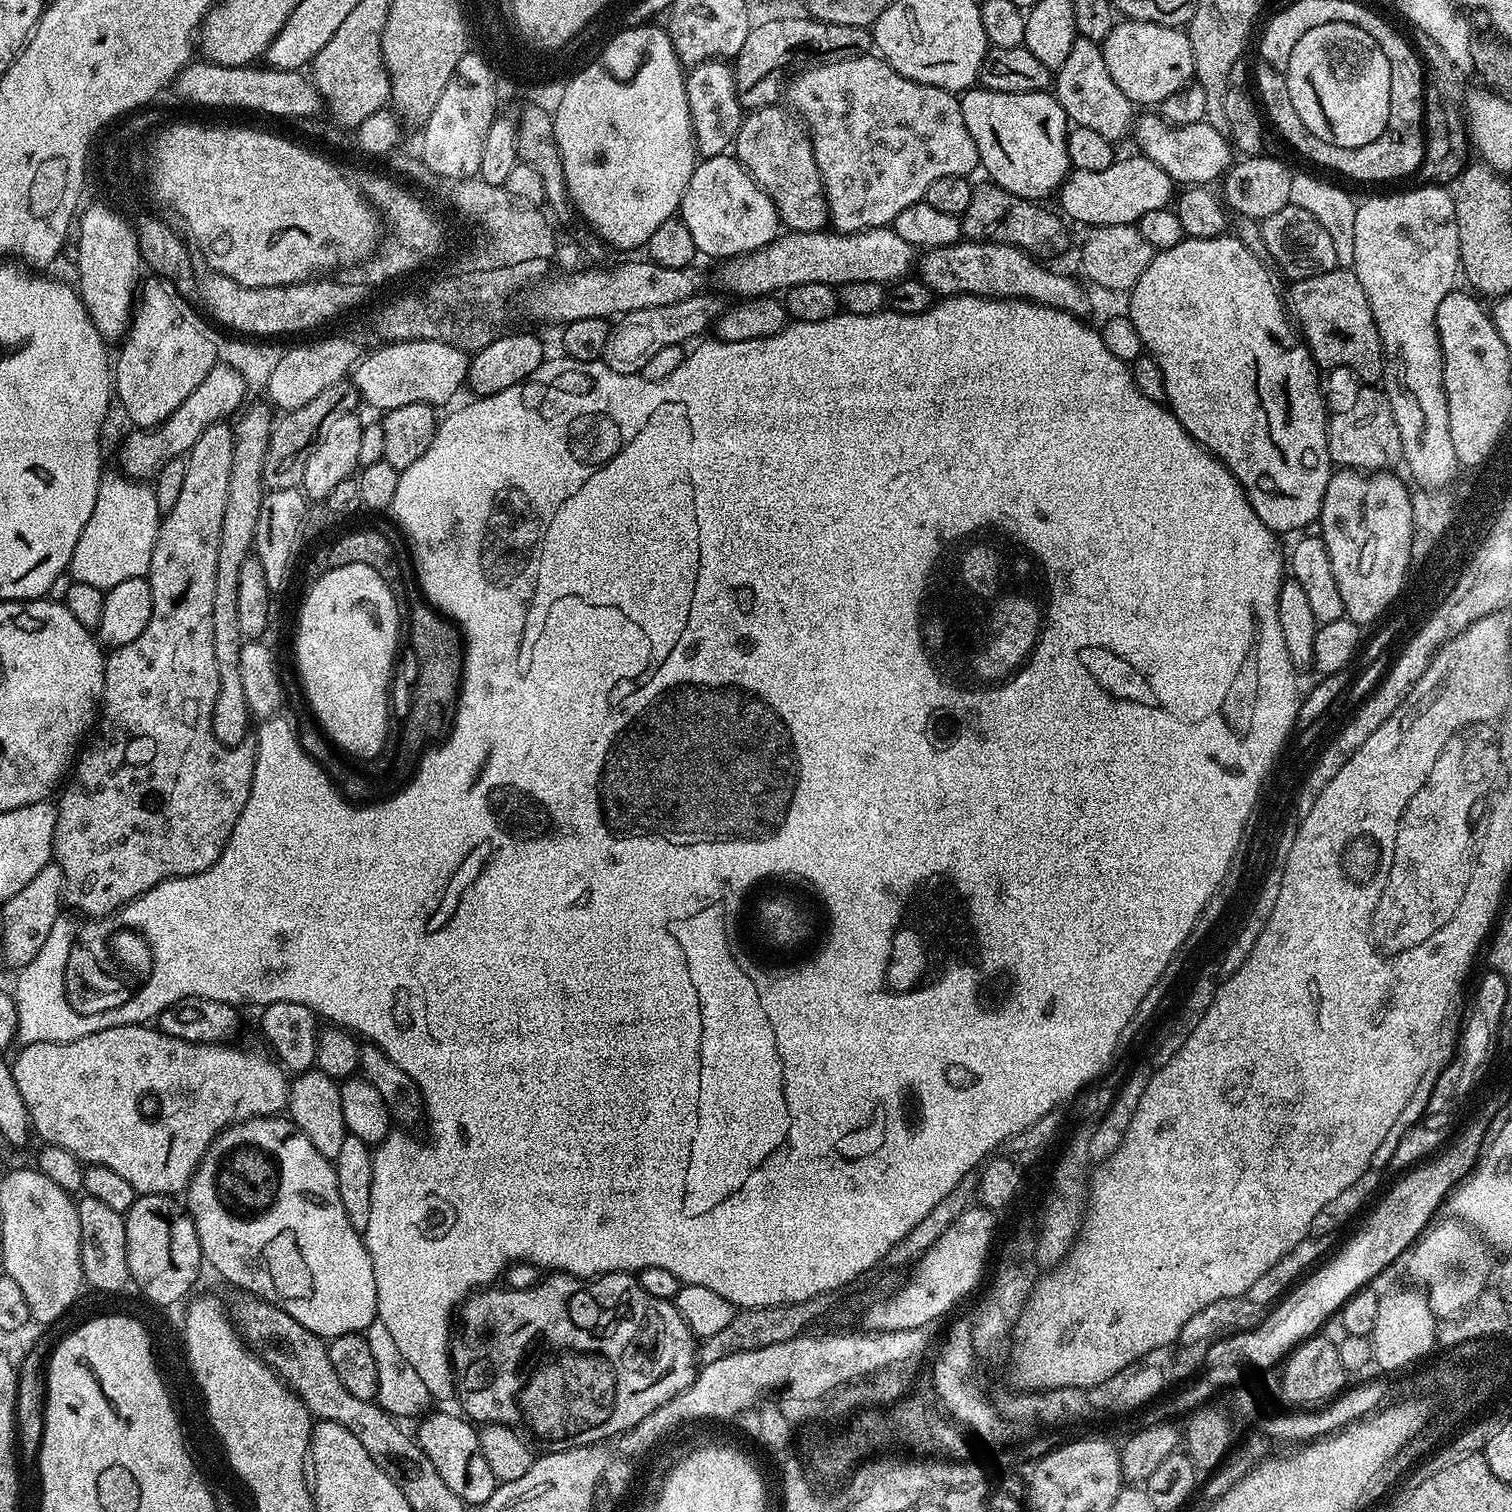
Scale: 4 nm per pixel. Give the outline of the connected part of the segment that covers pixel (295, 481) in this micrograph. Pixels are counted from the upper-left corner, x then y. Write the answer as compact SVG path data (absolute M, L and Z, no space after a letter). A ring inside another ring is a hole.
M341 382L322 390L322 394L310 398L310 402L306 402L306 406L293 412L283 413L272 426L272 437L268 443L264 463L265 485L269 489L300 488L302 470L306 470L304 459L308 457L308 453L320 439L325 424L341 412L356 412L358 408L356 404L360 403L360 394L356 390L356 385L351 382Z

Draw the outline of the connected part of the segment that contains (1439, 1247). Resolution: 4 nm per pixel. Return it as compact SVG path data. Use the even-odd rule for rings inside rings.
M1447 1218L1439 1224L1433 1223L1416 1241L1414 1247L1407 1253L1408 1276L1413 1280L1413 1285L1422 1286L1428 1297L1428 1307L1437 1318L1451 1318L1468 1311L1475 1304L1476 1299L1489 1287L1488 1279L1493 1279L1494 1264L1492 1268L1493 1249L1485 1244L1471 1228L1462 1220Z

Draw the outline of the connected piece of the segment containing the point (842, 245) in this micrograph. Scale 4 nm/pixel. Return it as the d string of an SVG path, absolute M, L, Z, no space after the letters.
M867 228L861 232L837 232L835 230L821 230L819 232L785 231L771 240L765 248L753 252L745 252L742 256L734 256L723 261L720 268L720 284L728 292L733 292L736 298L755 298L783 293L794 286L806 286L806 282L822 282L839 286L850 282L878 282L885 286L897 280L903 280L913 271L918 260L917 249L910 246L910 242L898 238L898 234L891 228Z

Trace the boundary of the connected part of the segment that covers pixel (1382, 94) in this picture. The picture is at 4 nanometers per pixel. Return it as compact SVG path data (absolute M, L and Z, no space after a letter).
M1326 22L1326 26L1314 26L1314 30L1302 34L1294 50L1290 50L1286 75L1298 118L1302 118L1302 122L1306 122L1306 130L1310 130L1310 134L1318 134L1322 142L1330 142L1339 148L1357 148L1366 146L1366 142L1374 142L1374 138L1386 130L1386 122L1390 118L1390 62L1386 62L1382 46L1378 46L1378 42L1374 42L1374 38L1358 25Z

